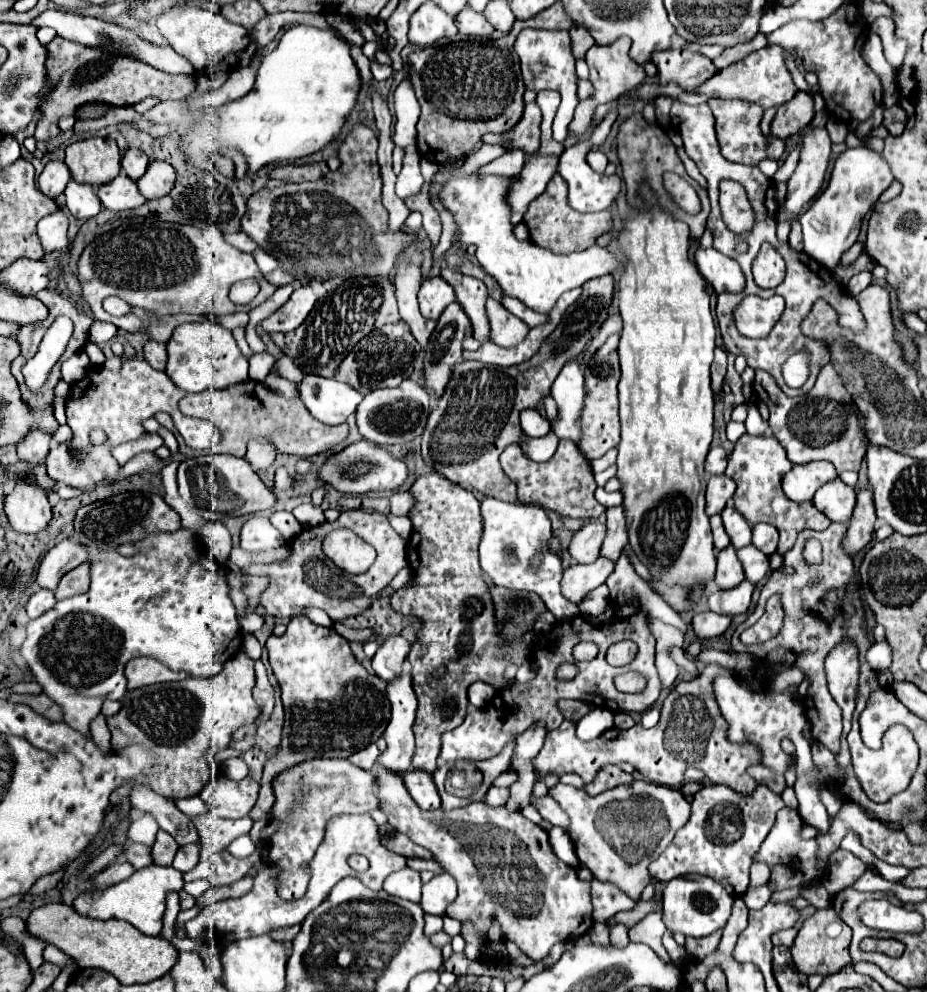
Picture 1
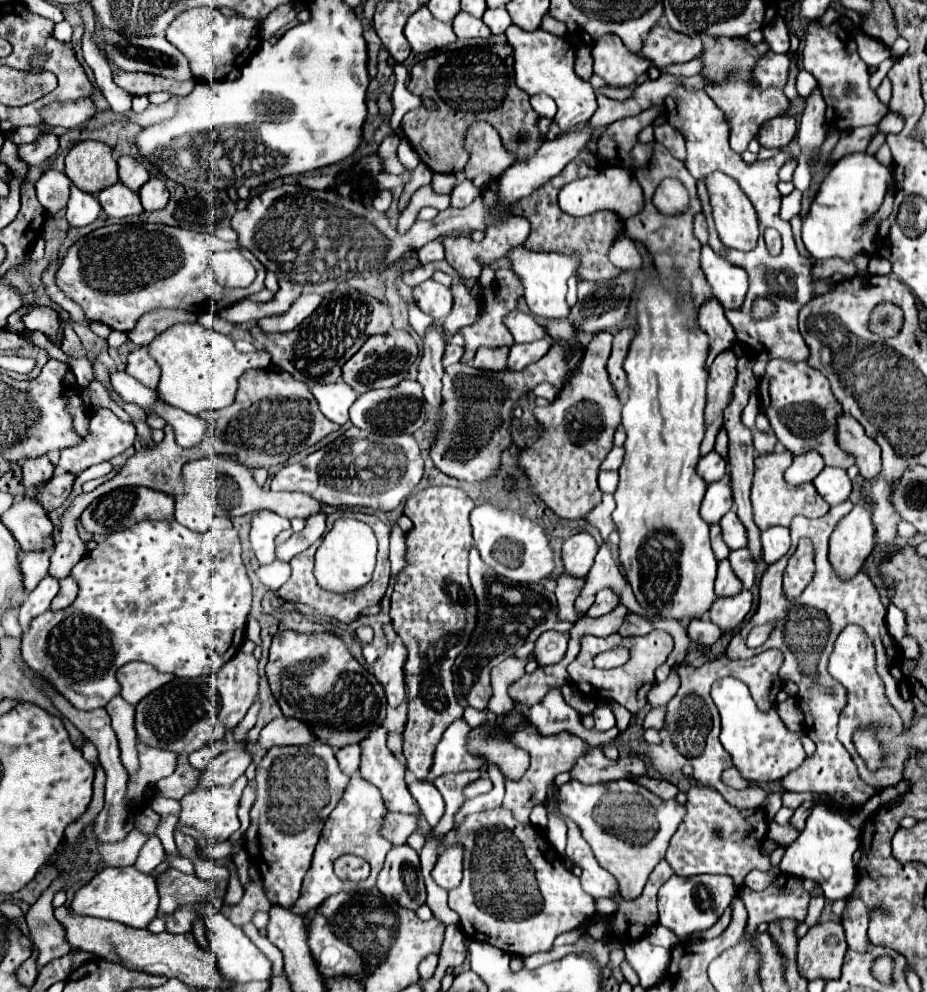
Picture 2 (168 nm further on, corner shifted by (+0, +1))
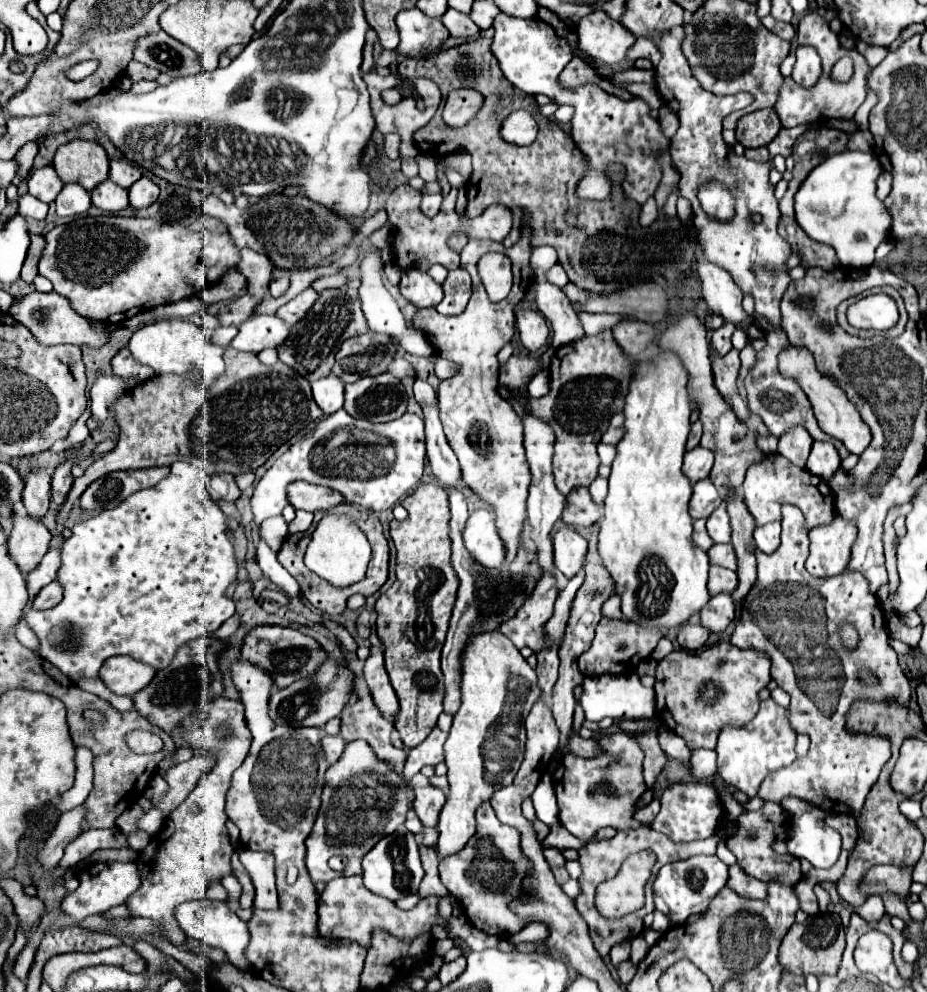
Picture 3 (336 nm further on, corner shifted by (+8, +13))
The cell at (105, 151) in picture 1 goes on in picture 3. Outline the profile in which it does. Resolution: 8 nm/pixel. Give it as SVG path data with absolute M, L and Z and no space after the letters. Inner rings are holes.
M75 139L57 149L53 169L63 183L79 183L83 189L93 191L107 179L109 159L99 143Z

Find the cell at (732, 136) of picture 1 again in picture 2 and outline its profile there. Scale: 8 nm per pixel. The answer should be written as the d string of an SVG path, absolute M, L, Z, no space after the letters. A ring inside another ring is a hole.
M721 37L721 39L717 39L717 45L713 49L709 49L709 51L705 51L701 55L701 59L705 63L705 69L703 69L701 75L713 79L713 85L707 87L707 95L723 111L725 121L729 123L729 129L731 129L729 141L731 141L731 149L735 153L747 151L747 145L757 135L759 127L765 121L769 121L771 117L777 117L781 111L785 111L789 107L789 101L783 95L783 91L779 91L779 89L759 91L749 81L751 79L753 65L767 51L769 51L769 47L765 43L751 45L751 43L743 41L743 39L727 39L727 37Z

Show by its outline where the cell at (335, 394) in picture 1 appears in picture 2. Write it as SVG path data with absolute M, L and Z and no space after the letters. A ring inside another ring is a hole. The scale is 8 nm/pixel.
M345 381L331 385L313 385L311 393L315 395L321 413L329 421L337 425L345 425L349 421L349 407L357 399L357 393Z

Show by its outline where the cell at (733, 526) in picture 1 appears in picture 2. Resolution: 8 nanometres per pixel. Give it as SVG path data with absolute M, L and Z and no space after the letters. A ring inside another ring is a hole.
M729 511L721 517L719 521L721 529L723 529L723 539L729 545L729 549L741 549L747 547L747 529L745 525L739 521L735 511Z

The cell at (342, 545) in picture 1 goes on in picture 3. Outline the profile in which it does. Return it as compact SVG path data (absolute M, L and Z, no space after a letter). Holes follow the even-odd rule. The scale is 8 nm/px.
M327 513L319 521L317 529L313 531L313 539L305 553L305 565L313 573L317 573L321 579L329 581L331 585L347 587L347 585L353 585L365 577L369 557L371 557L369 541L363 535L363 531L359 531L359 527L351 521L351 517Z

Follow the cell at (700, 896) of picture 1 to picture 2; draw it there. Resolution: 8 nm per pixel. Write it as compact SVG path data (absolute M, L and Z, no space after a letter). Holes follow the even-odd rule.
M673 875L661 889L659 889L659 925L671 929L679 939L695 933L705 931L717 923L723 911L729 907L731 899L737 895L733 879L727 875L695 875L695 877L677 877Z

